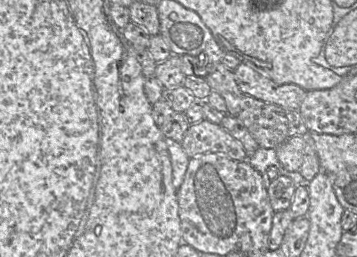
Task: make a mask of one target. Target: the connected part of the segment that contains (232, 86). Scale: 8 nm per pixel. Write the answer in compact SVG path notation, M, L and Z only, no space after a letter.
M220 62L207 64L206 71L207 76L205 79L211 89L219 93L225 100L227 114L242 121L259 147L277 148L292 136L308 136L309 130L299 110L283 108L243 93L236 82L234 72Z

